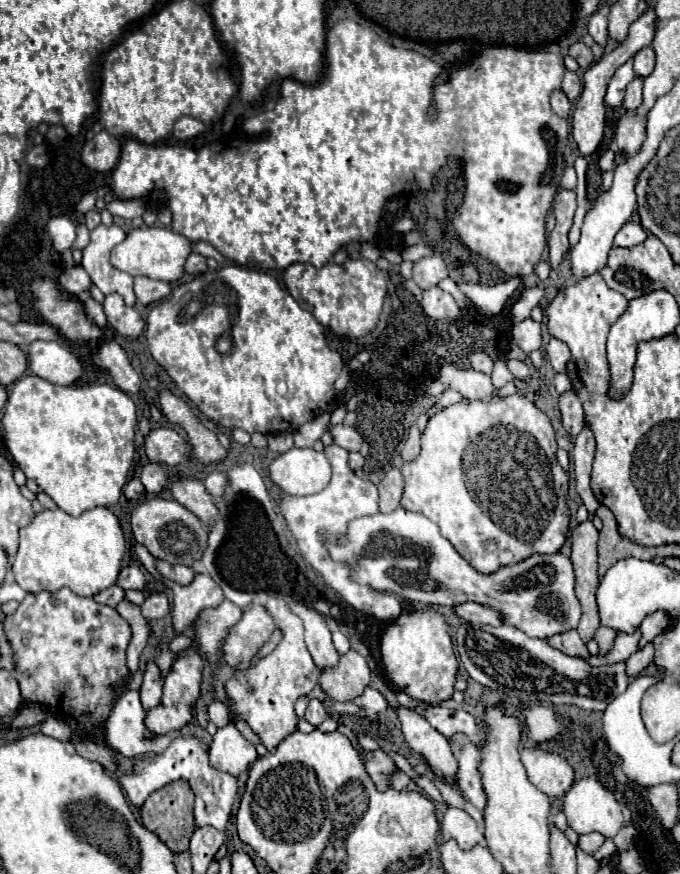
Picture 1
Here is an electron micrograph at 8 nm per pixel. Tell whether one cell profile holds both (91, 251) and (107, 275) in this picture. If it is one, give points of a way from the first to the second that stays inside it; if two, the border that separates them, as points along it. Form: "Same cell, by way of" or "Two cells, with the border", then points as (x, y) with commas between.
Same cell, by way of (105, 266)

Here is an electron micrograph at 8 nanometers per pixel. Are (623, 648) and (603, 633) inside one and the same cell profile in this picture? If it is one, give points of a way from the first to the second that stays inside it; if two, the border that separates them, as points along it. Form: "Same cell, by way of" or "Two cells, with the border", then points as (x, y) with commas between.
Two cells, with the border (599, 656), (607, 655), (610, 652), (610, 649), (612, 649), (612, 647), (614, 646), (616, 637), (619, 635), (619, 633)

